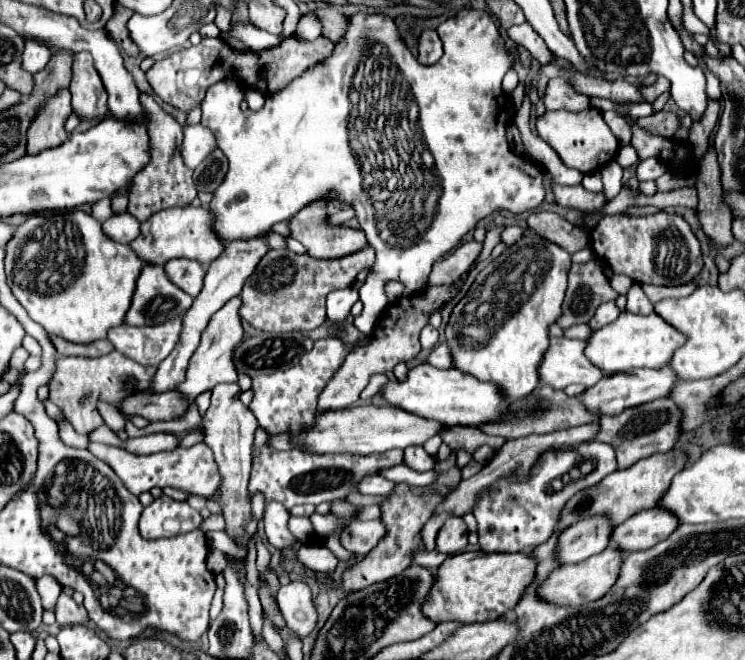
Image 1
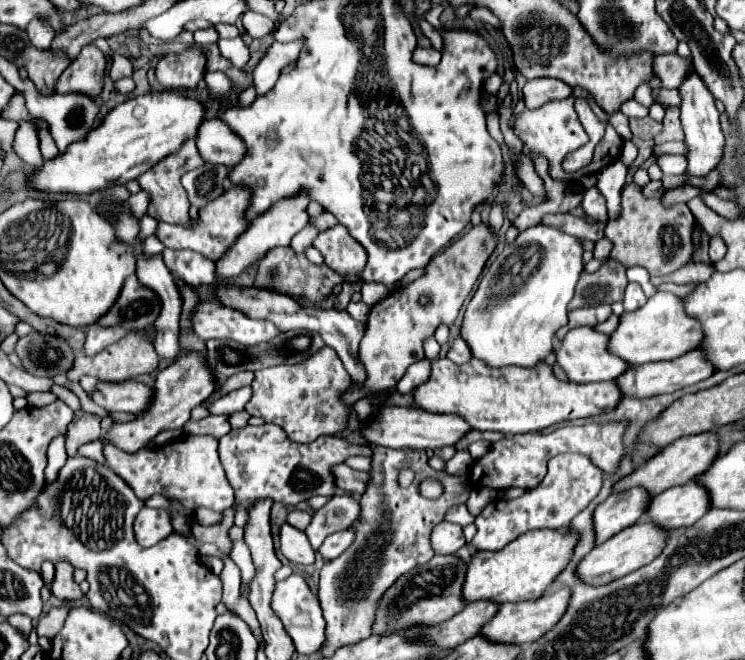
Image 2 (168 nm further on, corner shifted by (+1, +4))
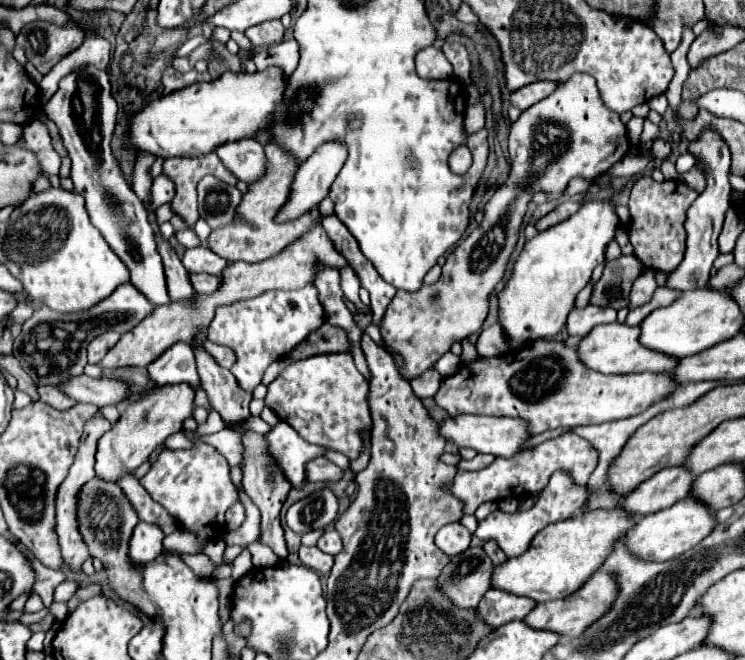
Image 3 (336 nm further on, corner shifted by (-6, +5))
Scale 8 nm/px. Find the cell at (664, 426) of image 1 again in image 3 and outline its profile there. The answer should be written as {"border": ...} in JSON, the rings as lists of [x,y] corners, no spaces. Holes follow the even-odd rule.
{"border":[[[573,431],[545,441],[531,451],[531,455],[515,455],[515,459],[495,459],[489,467],[481,471],[457,471],[455,481],[453,481],[453,495],[463,501],[463,513],[473,515],[475,509],[485,503],[485,501],[499,501],[505,497],[515,497],[515,495],[533,495],[539,493],[547,483],[549,477],[555,471],[567,471],[577,485],[585,485],[589,481],[589,475],[593,473],[597,465],[597,455],[593,447]]]}

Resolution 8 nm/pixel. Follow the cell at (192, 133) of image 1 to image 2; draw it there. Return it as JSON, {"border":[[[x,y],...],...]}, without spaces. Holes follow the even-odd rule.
{"border":[[[218,118],[204,120],[196,134],[196,146],[200,156],[212,164],[224,164],[232,168],[244,156],[244,142]]]}

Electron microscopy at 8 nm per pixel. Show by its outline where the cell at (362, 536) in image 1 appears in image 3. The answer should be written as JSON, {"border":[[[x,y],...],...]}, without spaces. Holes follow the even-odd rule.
{"border":[[[333,529],[333,531],[325,531],[323,535],[321,535],[321,539],[317,541],[317,547],[323,551],[323,553],[329,553],[329,555],[337,555],[339,551],[341,551],[341,547],[343,547],[343,543],[341,543],[341,539],[339,539],[339,533]]]}

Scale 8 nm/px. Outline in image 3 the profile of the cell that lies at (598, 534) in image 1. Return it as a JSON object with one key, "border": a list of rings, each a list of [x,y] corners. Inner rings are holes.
{"border":[[[683,465],[665,467],[663,471],[655,473],[651,479],[641,483],[635,491],[621,497],[619,507],[633,511],[633,515],[637,517],[655,513],[687,497],[693,489],[693,481],[695,477]]]}

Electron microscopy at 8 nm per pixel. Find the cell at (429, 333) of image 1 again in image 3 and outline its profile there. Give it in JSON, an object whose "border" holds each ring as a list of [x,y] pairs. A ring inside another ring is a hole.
{"border":[[[449,351],[449,353],[445,353],[445,355],[433,365],[433,369],[437,369],[443,379],[447,379],[447,377],[451,377],[451,375],[457,373],[457,369],[459,369],[459,357]]]}

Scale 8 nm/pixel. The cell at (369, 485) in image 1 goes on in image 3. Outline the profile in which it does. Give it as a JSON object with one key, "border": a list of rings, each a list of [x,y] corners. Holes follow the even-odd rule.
{"border":[[[315,457],[307,463],[307,469],[305,469],[305,477],[307,481],[323,481],[323,483],[335,483],[339,481],[343,475],[343,471],[333,465],[331,461],[327,461],[325,457]]]}

